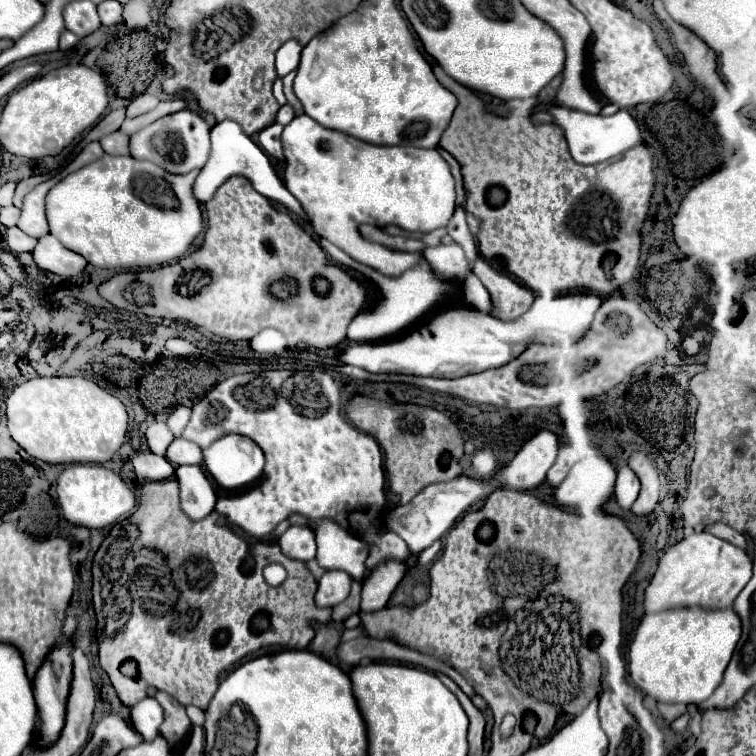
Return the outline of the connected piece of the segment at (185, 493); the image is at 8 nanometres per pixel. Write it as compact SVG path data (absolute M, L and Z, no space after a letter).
M179 466L175 478L181 486L181 508L193 520L205 518L215 508L217 496L201 466Z

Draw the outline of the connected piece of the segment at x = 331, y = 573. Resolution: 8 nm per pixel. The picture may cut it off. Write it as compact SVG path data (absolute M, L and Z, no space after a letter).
M327 570L321 580L319 580L319 588L315 594L315 602L317 606L337 606L339 602L343 602L351 590L351 582L353 578L347 576L347 572L343 570Z

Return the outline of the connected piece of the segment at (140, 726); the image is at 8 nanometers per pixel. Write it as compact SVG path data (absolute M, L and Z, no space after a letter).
M145 698L131 706L131 720L145 740L153 740L163 722L163 708L155 698Z

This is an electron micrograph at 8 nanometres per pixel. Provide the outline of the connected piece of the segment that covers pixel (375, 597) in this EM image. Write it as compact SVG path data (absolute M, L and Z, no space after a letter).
M389 560L387 564L379 564L375 570L371 570L369 578L363 582L361 592L361 610L375 612L385 608L389 596L397 588L405 574L405 564L397 560Z

